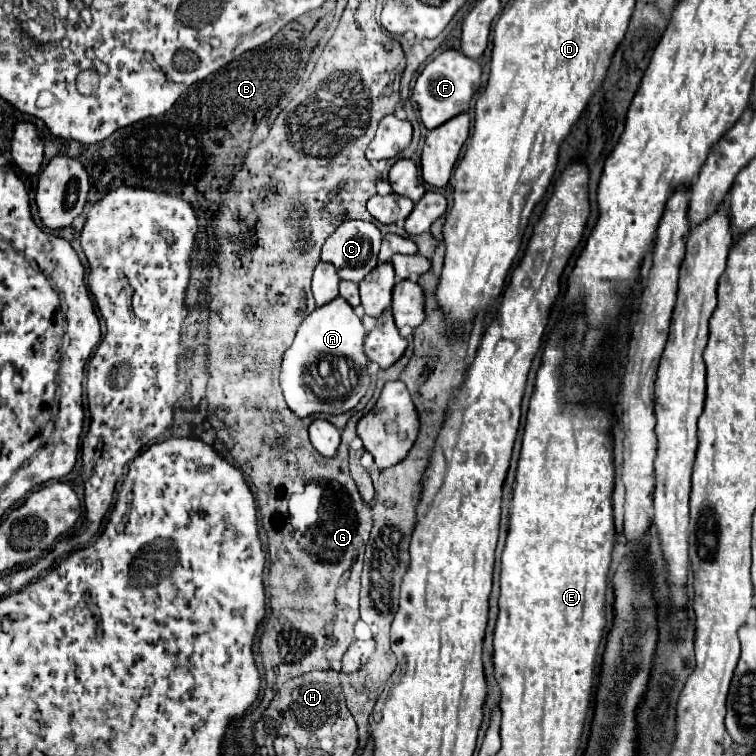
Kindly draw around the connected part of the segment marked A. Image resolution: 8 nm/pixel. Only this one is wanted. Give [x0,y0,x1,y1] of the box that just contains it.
[281,296,369,418]

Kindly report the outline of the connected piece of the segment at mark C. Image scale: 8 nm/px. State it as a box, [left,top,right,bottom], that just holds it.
[321,220,381,282]

